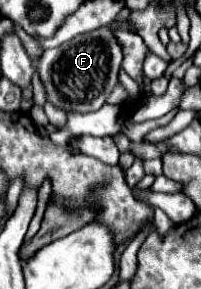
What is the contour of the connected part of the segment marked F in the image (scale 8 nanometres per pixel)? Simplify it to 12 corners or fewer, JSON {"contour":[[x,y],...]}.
{"contour":[[109,27],[47,49],[37,63],[63,111],[101,109],[123,53]]}

